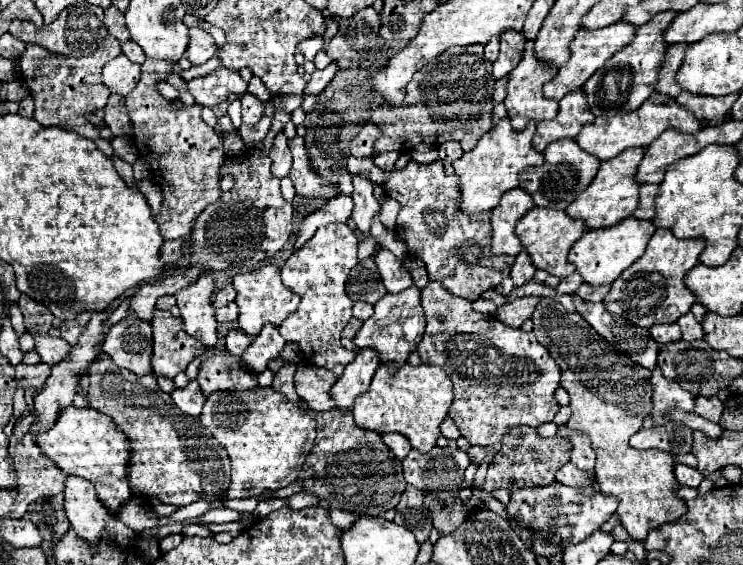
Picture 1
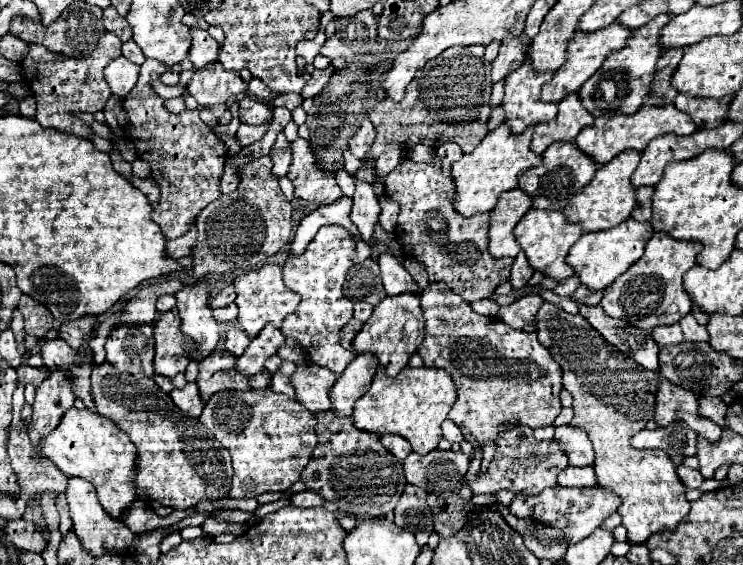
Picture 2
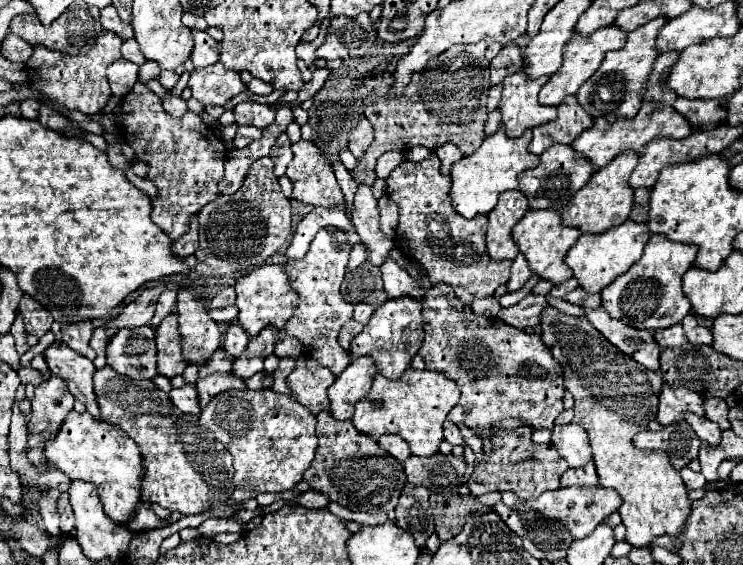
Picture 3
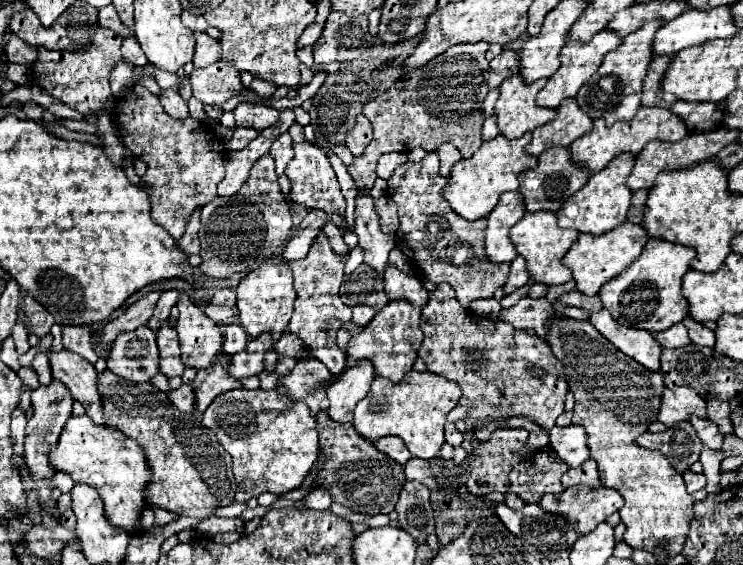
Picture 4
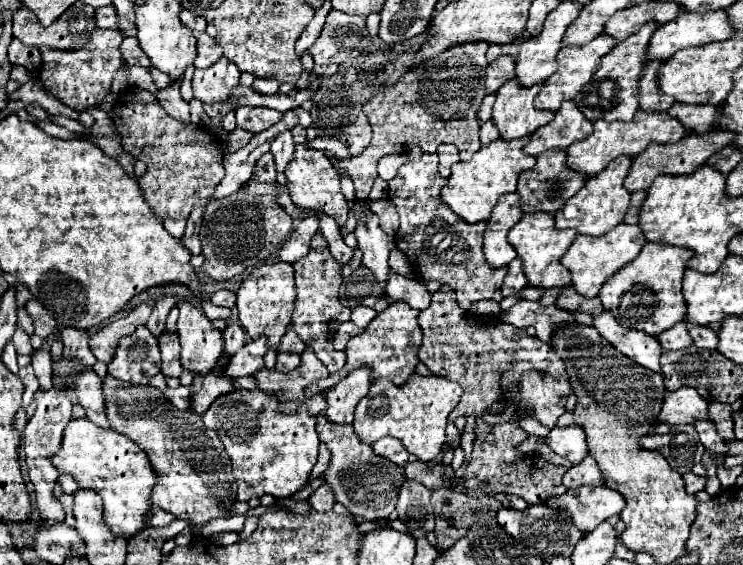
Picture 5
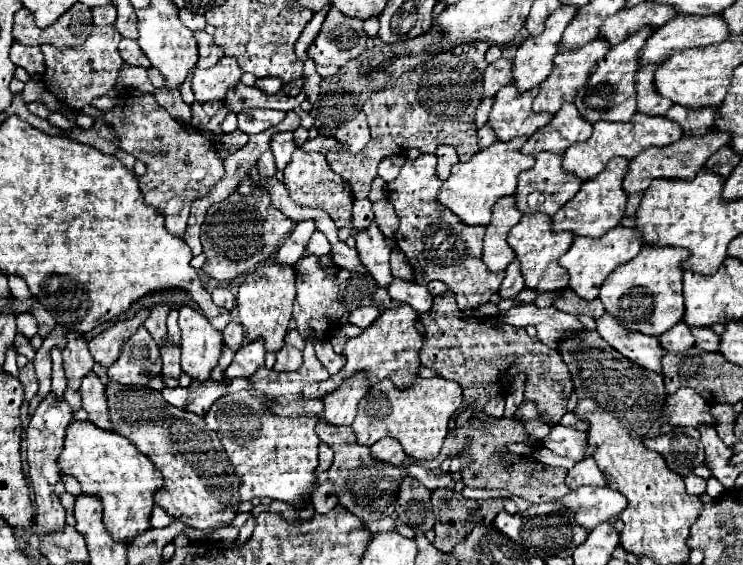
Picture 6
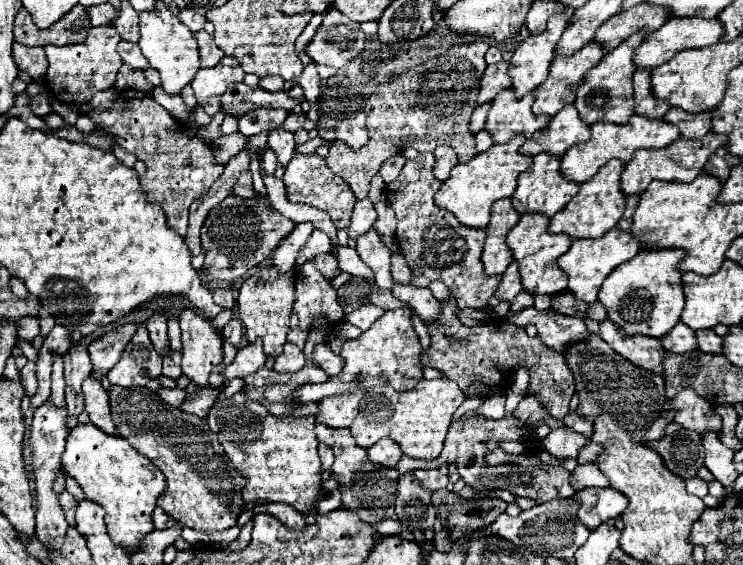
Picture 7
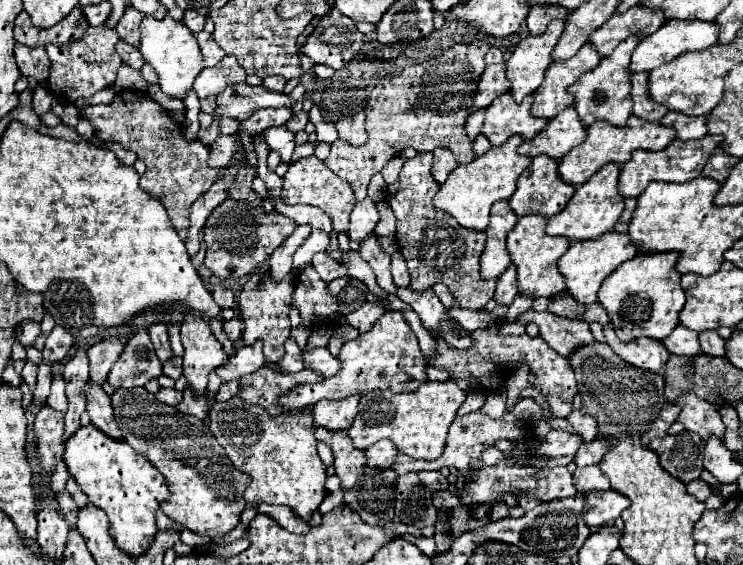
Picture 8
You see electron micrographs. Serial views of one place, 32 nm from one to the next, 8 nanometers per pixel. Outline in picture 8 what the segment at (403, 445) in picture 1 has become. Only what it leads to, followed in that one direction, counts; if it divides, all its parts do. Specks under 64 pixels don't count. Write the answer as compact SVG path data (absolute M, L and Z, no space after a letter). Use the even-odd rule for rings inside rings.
M380 440L380 442L372 444L370 448L366 448L364 454L366 454L366 462L368 462L370 468L386 470L386 468L392 466L392 462L394 462L398 450L396 450L396 446L394 446L392 442L388 442L388 440Z

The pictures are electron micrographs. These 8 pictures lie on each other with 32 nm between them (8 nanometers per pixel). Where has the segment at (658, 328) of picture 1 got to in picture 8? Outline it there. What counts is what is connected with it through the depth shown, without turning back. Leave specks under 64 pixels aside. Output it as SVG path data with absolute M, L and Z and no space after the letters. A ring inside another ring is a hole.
M676 326L674 332L662 342L670 354L678 356L700 356L702 348L698 342L698 332L690 332L684 326Z

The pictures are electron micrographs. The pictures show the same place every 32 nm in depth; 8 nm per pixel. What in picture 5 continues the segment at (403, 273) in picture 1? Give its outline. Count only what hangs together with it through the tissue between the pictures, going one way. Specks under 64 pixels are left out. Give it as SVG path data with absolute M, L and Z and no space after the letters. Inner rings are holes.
M390 272L390 280L386 282L386 294L392 302L402 300L416 310L428 308L430 304L430 292L426 290L426 286L420 280L406 278L406 276L392 274L392 272Z

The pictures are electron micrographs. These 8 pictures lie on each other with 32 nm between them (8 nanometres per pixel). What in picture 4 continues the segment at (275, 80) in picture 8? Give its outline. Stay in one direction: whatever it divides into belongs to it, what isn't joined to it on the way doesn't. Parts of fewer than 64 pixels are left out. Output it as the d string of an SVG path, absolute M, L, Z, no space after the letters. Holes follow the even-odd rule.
M254 78L252 86L250 86L252 92L256 92L258 96L272 96L276 92L276 84L268 82L268 80L260 80L260 78Z

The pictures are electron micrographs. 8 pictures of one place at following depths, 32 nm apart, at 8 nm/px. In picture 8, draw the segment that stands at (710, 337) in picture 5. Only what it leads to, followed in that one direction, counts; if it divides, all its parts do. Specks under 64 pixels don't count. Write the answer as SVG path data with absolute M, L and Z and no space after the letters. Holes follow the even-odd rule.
M706 330L700 334L700 344L710 356L726 356L726 340L718 336L714 330Z

